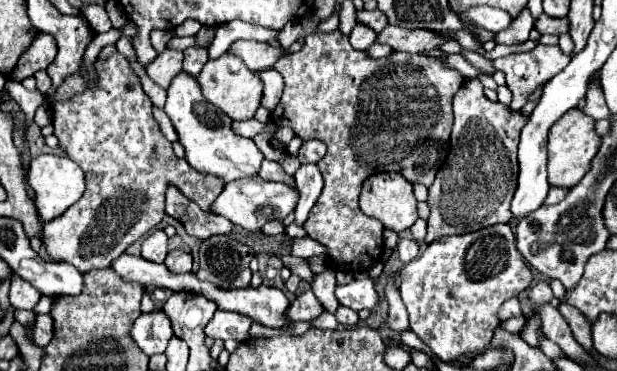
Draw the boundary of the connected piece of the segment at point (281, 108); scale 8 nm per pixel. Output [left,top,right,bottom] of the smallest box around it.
[272,30,466,272]

